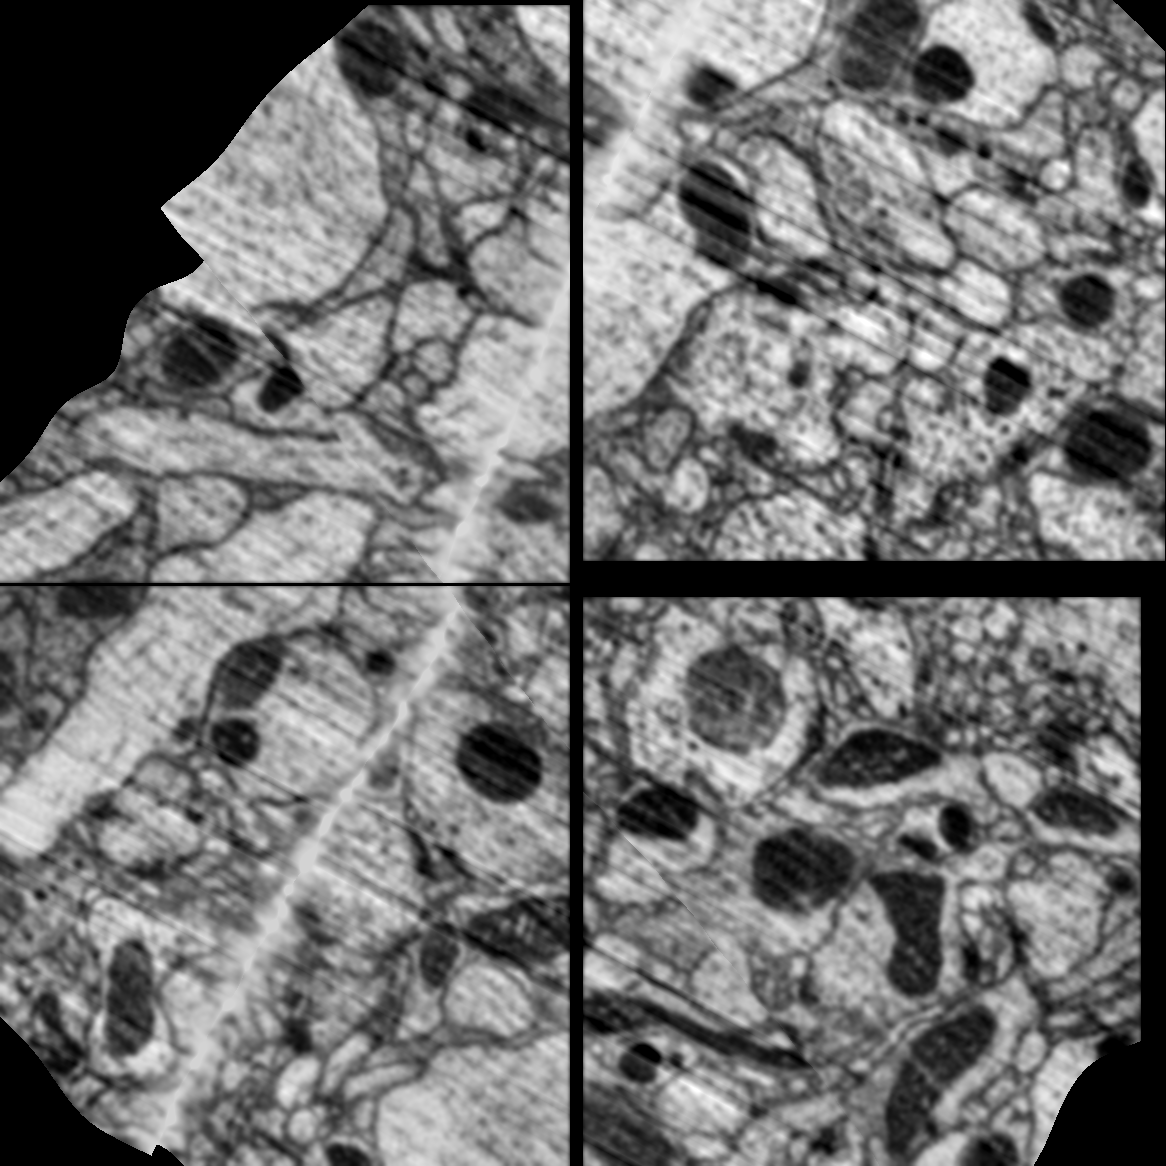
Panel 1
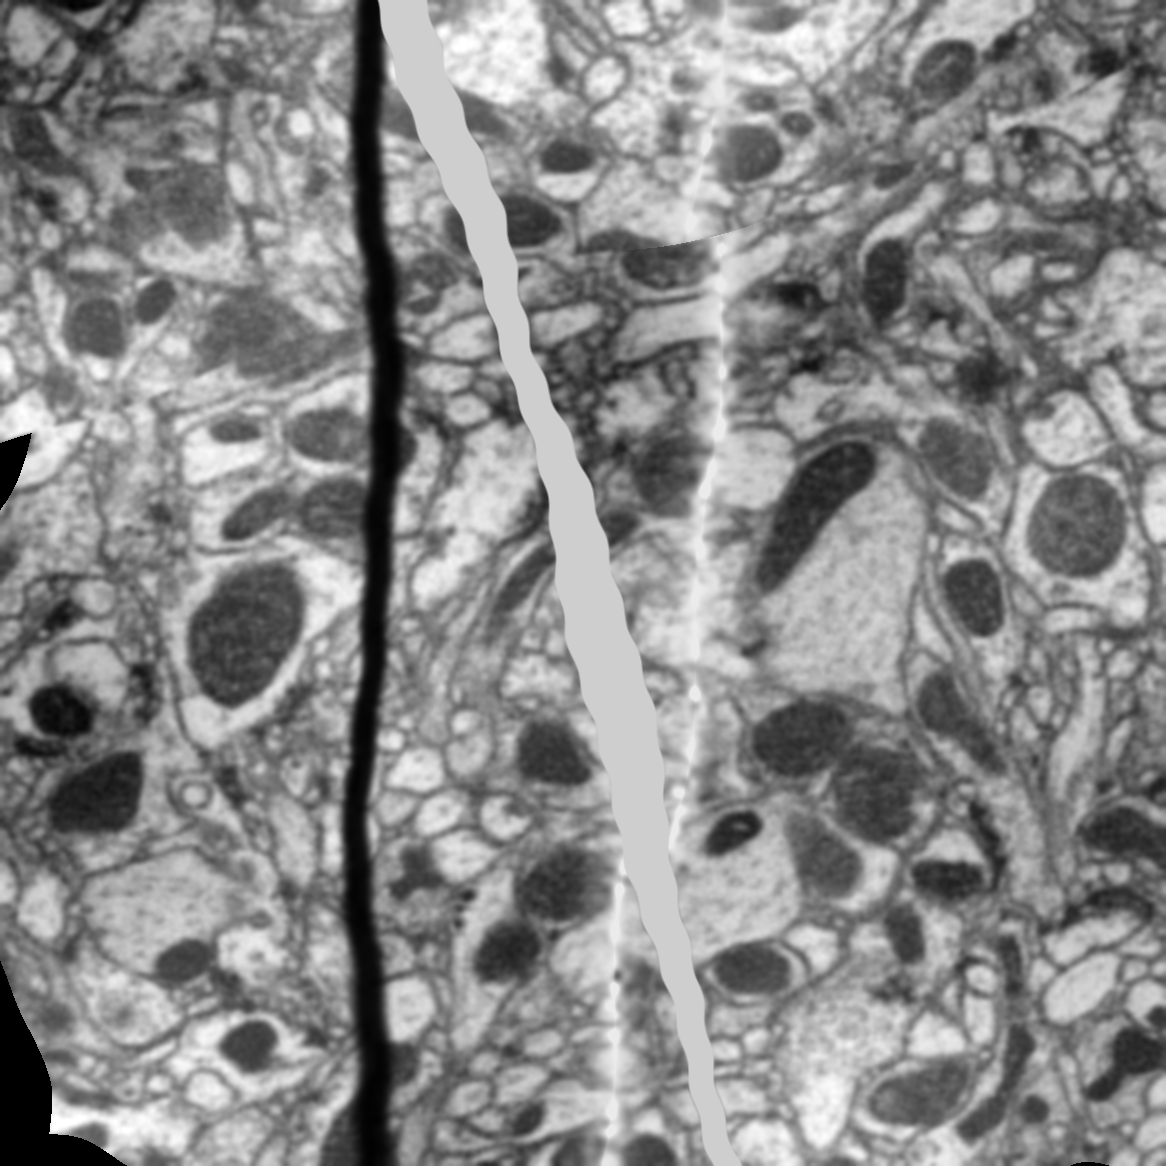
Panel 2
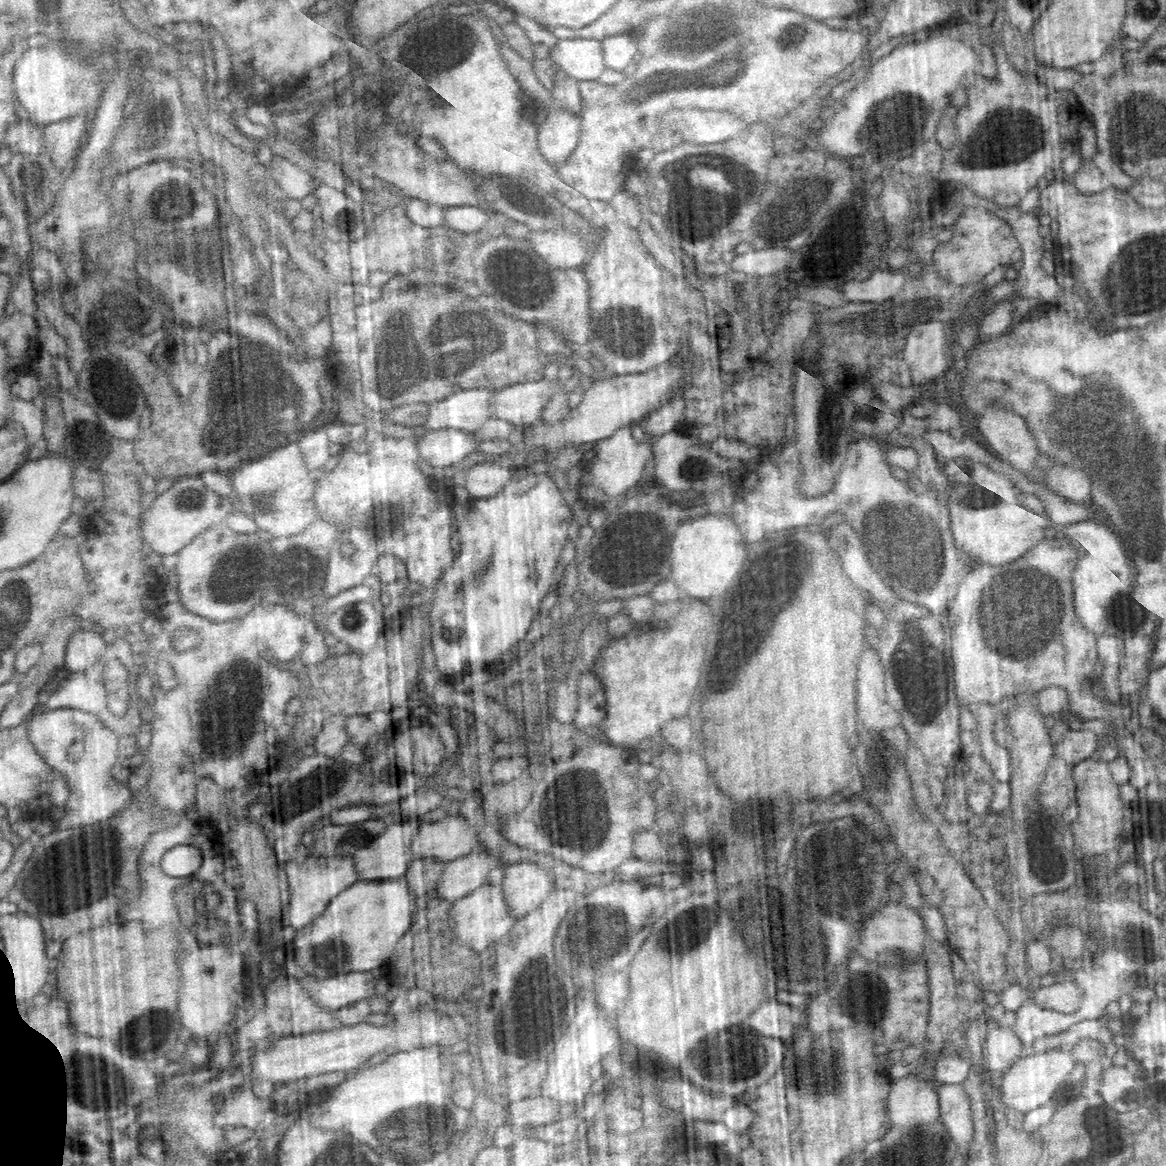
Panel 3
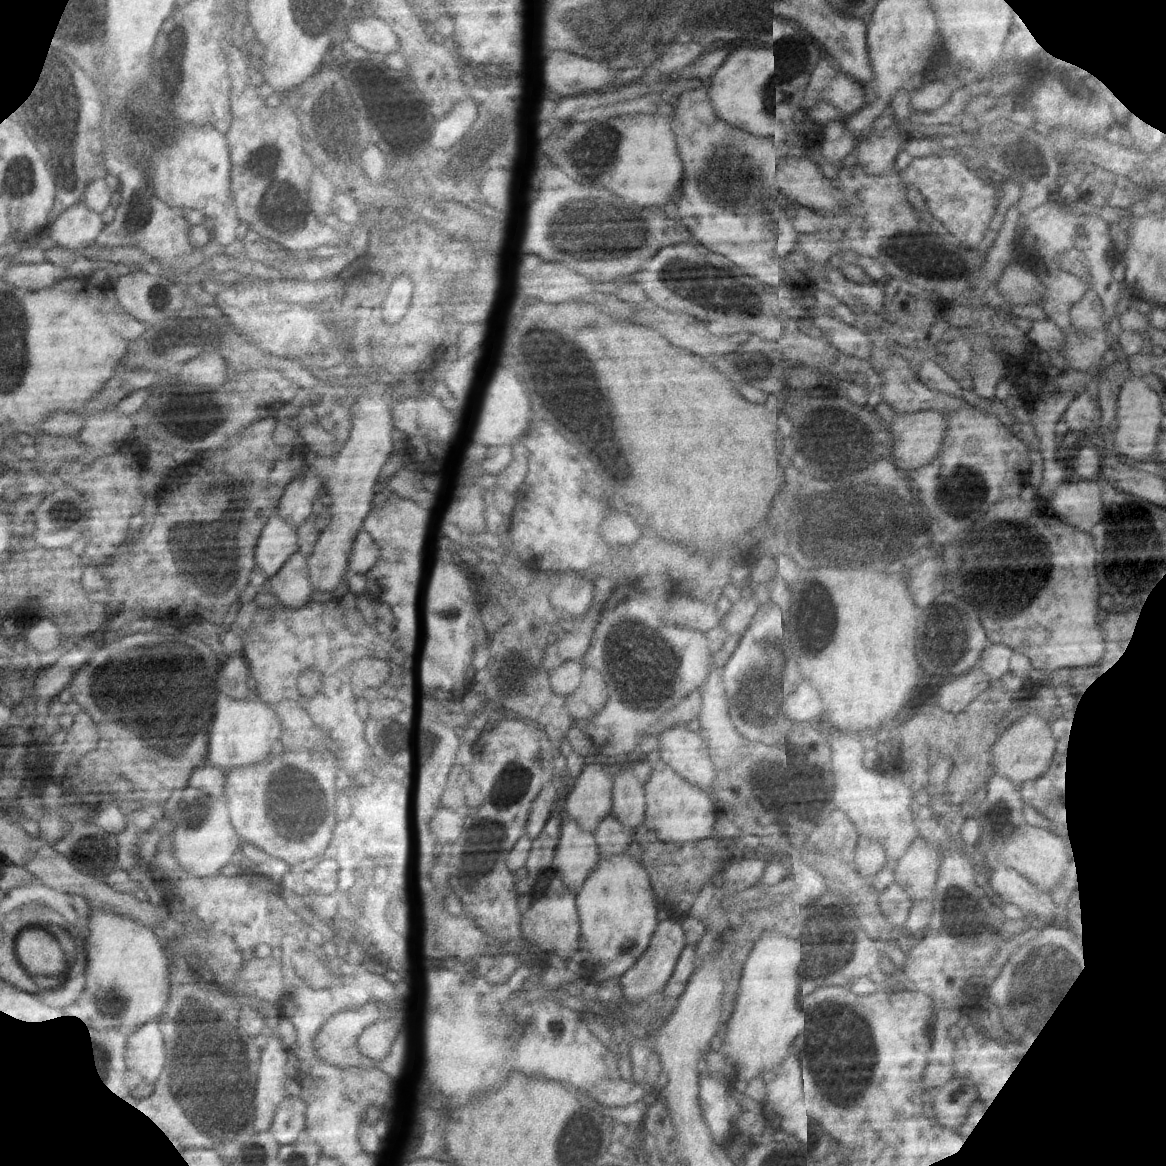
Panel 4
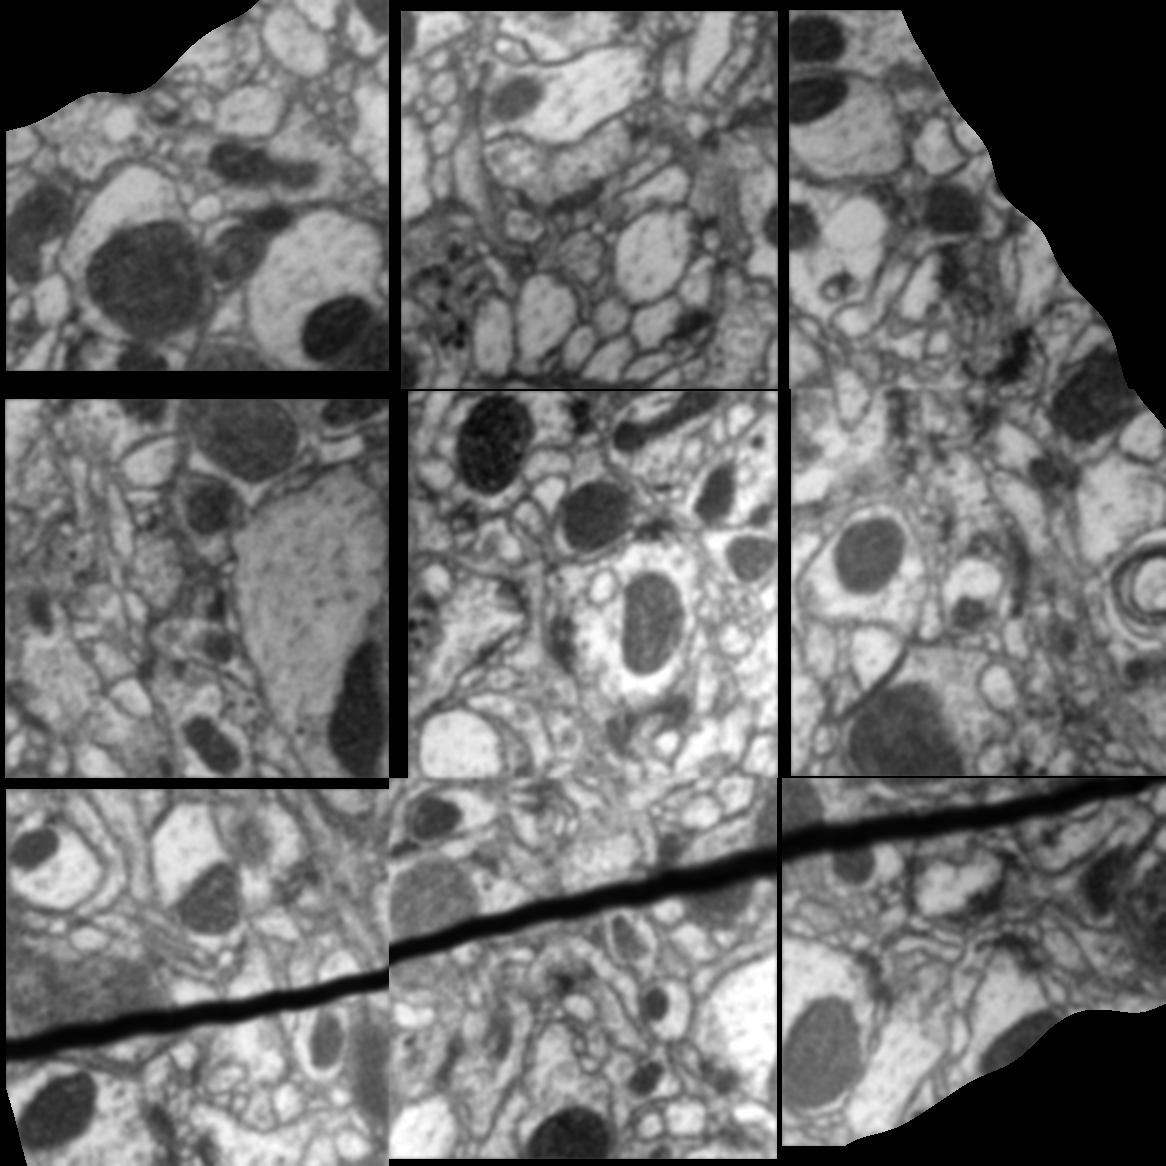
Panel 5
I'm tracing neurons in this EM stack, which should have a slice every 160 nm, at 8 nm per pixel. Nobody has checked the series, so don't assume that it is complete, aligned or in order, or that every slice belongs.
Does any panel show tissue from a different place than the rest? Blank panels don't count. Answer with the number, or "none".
1

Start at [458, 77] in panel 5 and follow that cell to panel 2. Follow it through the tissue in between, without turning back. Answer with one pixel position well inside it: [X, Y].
[466, 1098]

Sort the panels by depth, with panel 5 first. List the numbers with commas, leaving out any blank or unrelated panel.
5, 4, 3, 2

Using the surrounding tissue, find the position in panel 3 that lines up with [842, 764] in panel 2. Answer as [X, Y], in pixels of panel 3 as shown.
[800, 854]

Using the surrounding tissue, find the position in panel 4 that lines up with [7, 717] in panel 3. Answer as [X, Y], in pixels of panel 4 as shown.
[294, 1081]

